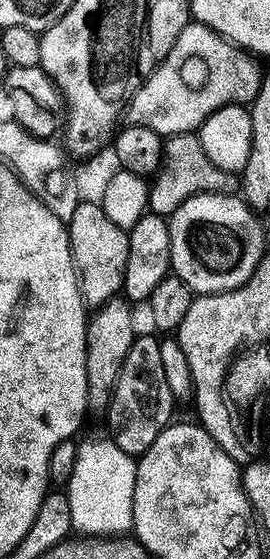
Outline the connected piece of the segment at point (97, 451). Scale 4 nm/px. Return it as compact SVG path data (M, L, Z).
M101 437L82 440L77 446L75 471L71 471L67 486L74 530L93 539L128 534L133 527L134 476L134 458L123 452L114 441L106 438L104 441Z

